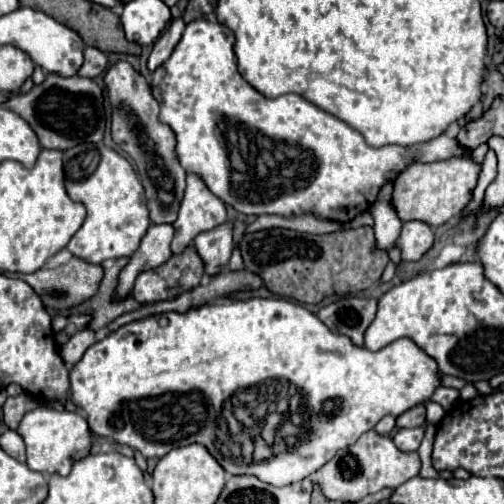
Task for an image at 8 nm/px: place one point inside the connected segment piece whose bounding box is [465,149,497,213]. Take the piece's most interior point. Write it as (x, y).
(489, 170)

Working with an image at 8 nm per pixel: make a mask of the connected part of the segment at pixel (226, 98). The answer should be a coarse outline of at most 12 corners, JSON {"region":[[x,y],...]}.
{"region":[[191,21],[159,119],[239,213],[347,223],[391,173],[471,157],[447,135],[375,149],[301,95],[239,75]]}

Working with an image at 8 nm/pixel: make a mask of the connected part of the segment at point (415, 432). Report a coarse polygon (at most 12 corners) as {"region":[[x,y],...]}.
{"region":[[427,423],[413,429],[399,429],[393,435],[397,449],[417,451]]}

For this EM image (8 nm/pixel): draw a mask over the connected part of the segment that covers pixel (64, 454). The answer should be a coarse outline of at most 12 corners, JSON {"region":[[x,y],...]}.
{"region":[[47,405],[27,411],[17,433],[27,465],[71,471],[89,455],[89,425],[79,413]]}

